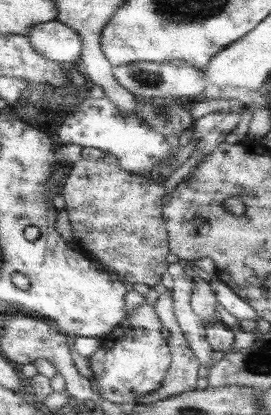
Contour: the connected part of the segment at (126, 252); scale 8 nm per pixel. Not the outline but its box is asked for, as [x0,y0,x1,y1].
[61,152,174,287]

